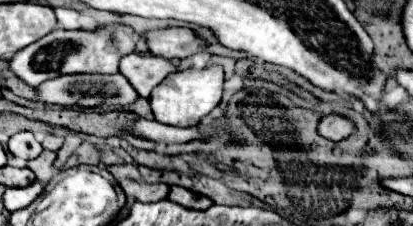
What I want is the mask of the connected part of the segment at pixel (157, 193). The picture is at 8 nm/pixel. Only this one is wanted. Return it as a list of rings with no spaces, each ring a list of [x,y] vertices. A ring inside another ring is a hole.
[[[119,180],[119,184],[127,194],[129,210],[135,202],[159,202],[159,200],[167,198],[167,194],[169,194],[169,186],[163,184],[163,182],[159,182],[159,184],[139,184],[135,180]]]

